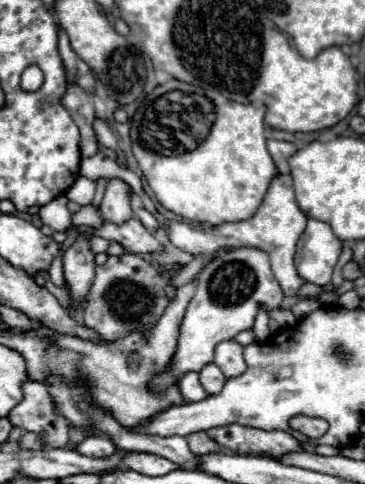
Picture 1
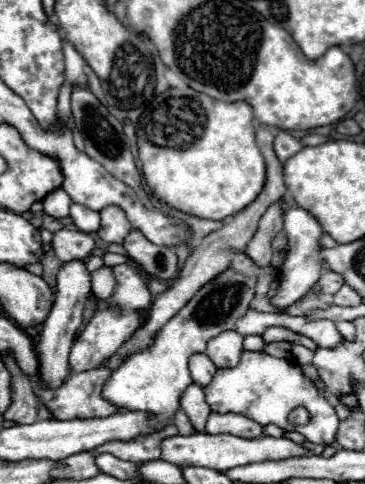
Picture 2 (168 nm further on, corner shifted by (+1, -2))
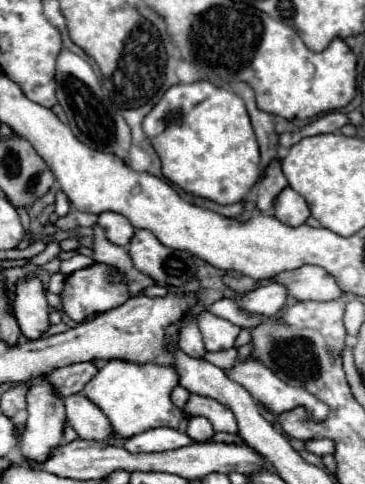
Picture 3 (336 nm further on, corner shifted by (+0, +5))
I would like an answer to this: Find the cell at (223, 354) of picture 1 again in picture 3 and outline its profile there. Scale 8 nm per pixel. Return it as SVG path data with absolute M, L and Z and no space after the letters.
M203 311L197 315L197 325L199 325L199 331L203 335L207 351L231 349L235 345L239 331L241 331L239 325L235 325L227 319L221 319L209 311Z

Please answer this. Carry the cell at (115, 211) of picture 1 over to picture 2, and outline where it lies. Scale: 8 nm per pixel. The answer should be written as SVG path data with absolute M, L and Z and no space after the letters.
M112 206L112 208L104 208L104 212L100 212L102 224L98 230L98 236L104 242L116 242L122 244L124 238L128 236L128 232L132 230L128 218L124 216L124 212L120 212L120 208Z

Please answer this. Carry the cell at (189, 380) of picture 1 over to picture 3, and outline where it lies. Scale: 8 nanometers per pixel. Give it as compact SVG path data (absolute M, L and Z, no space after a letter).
M193 415L189 417L189 425L187 425L187 435L195 441L209 441L211 435L213 435L213 425L209 423L207 417L201 417L201 415Z

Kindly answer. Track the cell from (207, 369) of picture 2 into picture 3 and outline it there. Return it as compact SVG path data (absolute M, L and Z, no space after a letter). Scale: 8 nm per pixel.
M185 319L181 323L181 329L179 329L179 349L183 353L187 353L189 357L195 357L195 359L203 359L205 357L205 345L203 345L203 339L201 339L201 331L197 329L195 321L191 319Z

